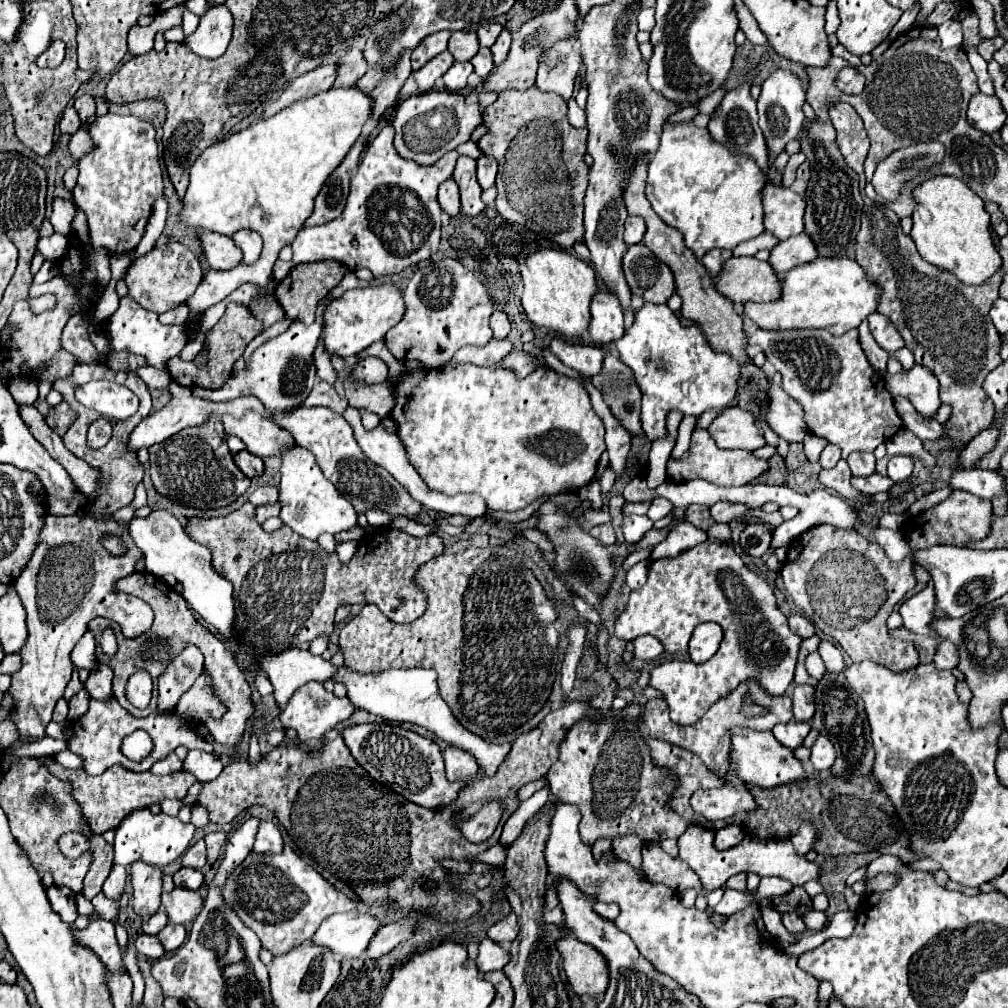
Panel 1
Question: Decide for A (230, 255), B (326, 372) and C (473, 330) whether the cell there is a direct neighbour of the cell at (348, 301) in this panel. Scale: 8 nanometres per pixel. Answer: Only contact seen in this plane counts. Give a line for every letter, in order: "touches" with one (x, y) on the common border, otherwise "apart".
A: apart
B: touches (324, 349)
C: touches (400, 318)

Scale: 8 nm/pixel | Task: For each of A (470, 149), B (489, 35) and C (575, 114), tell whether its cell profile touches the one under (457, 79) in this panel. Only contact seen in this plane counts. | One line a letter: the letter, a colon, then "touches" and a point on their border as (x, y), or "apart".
A: apart
B: apart
C: apart

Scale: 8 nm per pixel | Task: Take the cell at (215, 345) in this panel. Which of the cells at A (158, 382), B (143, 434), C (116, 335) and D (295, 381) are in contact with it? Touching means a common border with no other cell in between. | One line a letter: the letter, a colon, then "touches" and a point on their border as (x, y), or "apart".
A: touches (168, 373)
B: touches (180, 384)
C: touches (169, 358)
D: touches (213, 388)

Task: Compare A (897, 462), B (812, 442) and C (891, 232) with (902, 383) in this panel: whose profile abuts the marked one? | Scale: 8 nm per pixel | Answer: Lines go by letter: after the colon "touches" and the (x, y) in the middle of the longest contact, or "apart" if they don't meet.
A: apart
B: apart
C: touches (934, 375)

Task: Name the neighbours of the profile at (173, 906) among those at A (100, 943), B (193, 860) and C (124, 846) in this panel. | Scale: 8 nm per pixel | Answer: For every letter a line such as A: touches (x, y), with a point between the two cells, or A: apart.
A: apart
B: apart
C: apart

